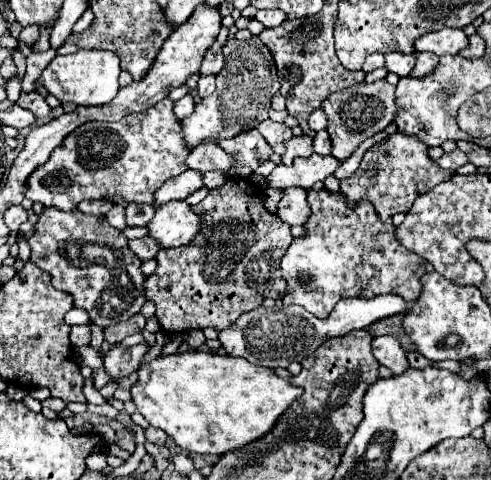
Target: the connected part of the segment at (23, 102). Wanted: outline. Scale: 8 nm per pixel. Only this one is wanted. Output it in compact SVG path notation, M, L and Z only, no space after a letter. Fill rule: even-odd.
M33 90L33 92L21 92L17 104L19 104L21 108L31 110L37 118L43 118L43 116L47 116L47 114L51 112L51 108L49 108L49 104L45 102L45 98L43 98L41 94L37 94L35 90Z

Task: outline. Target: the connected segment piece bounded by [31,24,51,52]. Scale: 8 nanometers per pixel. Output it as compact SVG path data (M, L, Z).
M49 24L41 28L41 38L33 44L33 48L31 48L33 52L45 52L45 50L49 50L49 32L51 32Z

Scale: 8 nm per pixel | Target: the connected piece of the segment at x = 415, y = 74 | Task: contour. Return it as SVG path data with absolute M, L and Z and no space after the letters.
M423 52L423 54L417 54L417 64L415 68L411 70L411 78L421 78L421 76L427 76L429 72L433 72L433 68L437 66L439 62L439 56L433 56L429 52Z

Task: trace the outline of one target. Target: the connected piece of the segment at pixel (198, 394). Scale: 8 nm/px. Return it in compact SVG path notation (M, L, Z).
M187 350L179 354L157 356L151 362L145 362L137 370L137 382L131 386L131 396L137 410L145 420L167 432L183 450L195 454L225 454L237 450L263 434L267 434L277 418L289 408L289 404L301 396L301 388L291 386L287 380L275 376L273 370L263 366L253 366L249 360L221 356L211 350Z

